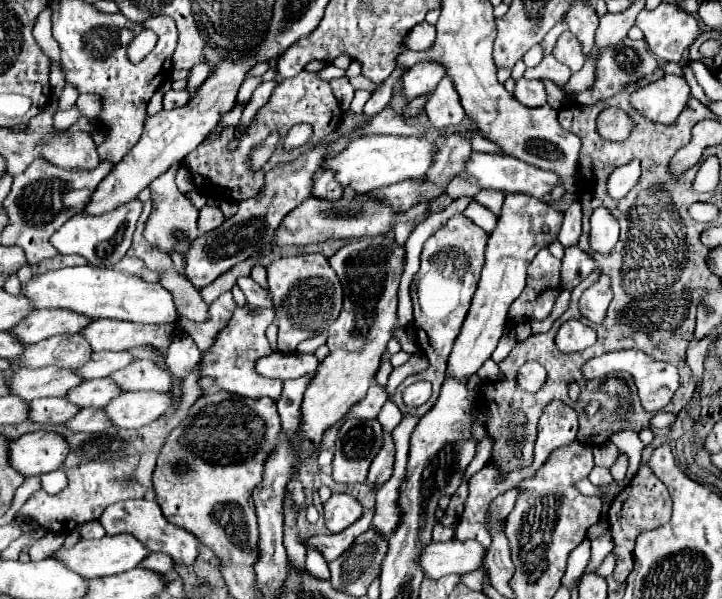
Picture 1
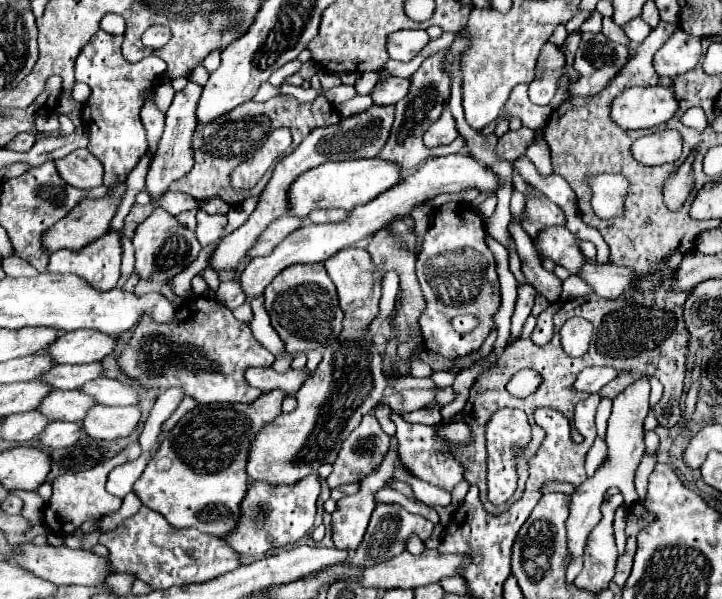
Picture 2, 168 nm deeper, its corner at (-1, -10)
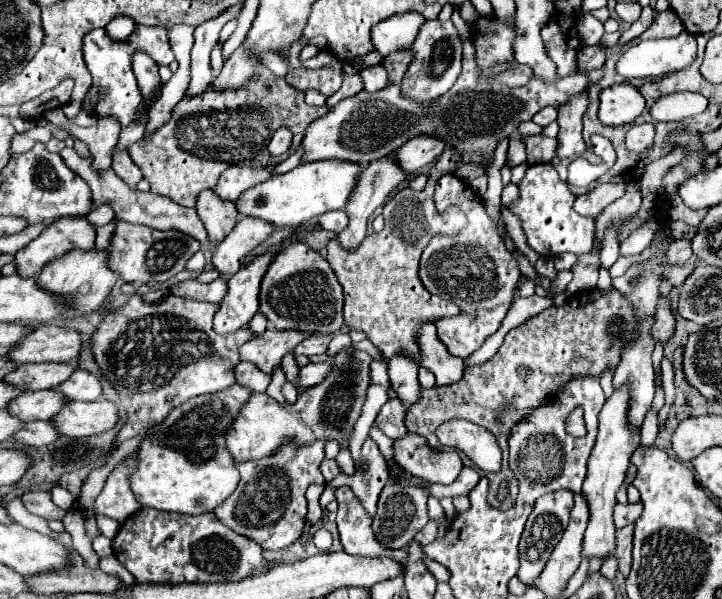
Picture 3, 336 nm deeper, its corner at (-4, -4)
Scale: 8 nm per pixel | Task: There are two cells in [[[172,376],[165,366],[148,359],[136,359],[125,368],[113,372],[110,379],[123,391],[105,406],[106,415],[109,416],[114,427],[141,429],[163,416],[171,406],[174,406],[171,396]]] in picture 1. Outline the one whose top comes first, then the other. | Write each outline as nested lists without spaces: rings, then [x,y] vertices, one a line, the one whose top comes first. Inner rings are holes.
[[[136,359],[125,368],[113,372],[110,379],[117,383],[123,392],[169,392],[172,390],[172,376],[165,366],[148,359]]]
[[[124,391],[106,404],[105,412],[114,427],[141,429],[163,416],[171,406],[171,391]]]

